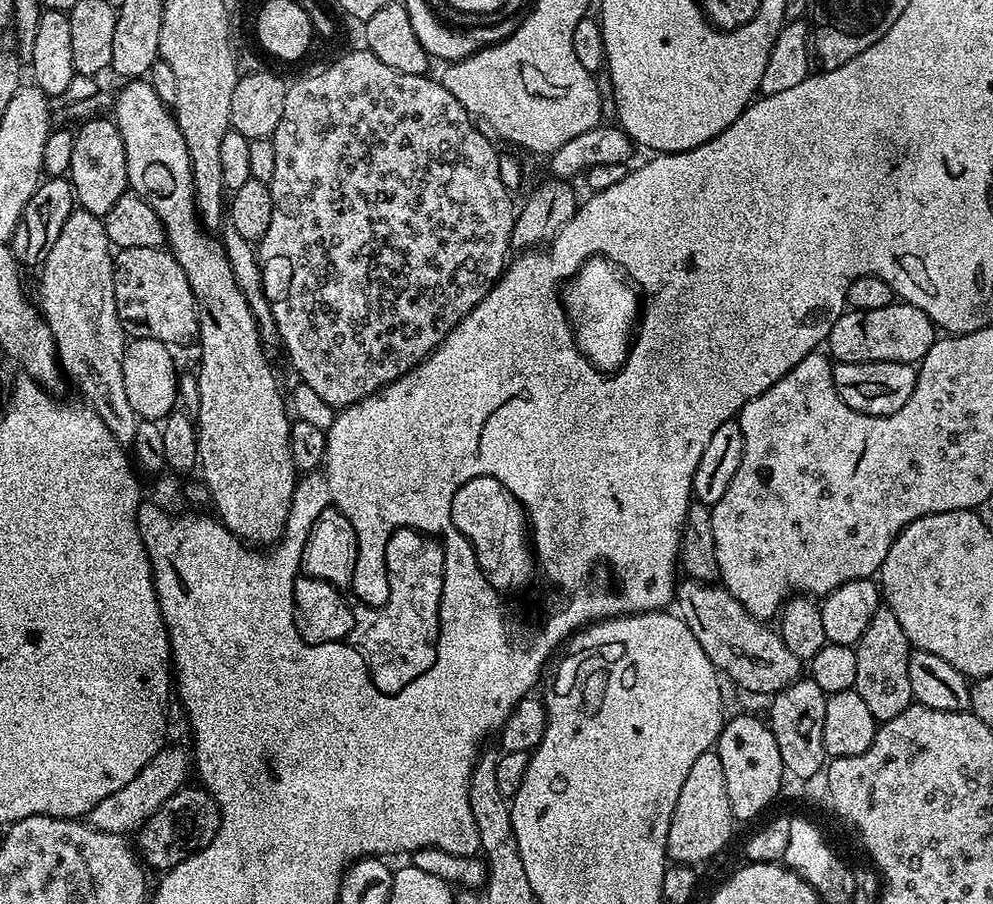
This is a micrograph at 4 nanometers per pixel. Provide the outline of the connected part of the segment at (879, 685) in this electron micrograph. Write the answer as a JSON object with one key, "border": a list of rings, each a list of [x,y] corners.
{"border":[[[887,606],[880,607],[874,618],[870,618],[866,634],[862,634],[854,647],[858,658],[858,678],[854,690],[862,702],[866,702],[870,714],[874,714],[876,721],[883,722],[905,712],[914,702],[908,669],[910,645],[902,626],[898,626],[898,618],[894,618]]]}

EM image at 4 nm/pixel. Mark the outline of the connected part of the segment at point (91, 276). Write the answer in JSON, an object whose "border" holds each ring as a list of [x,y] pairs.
{"border":[[[74,208],[40,266],[38,307],[44,321],[50,326],[65,377],[80,389],[81,399],[98,414],[115,440],[128,448],[134,440],[139,417],[126,398],[122,374],[128,336],[118,318],[113,259],[101,217]]]}

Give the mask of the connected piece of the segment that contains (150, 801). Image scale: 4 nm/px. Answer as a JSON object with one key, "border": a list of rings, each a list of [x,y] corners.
{"border":[[[171,746],[161,748],[158,754],[154,754],[154,758],[150,758],[150,762],[146,762],[146,766],[142,766],[142,770],[138,770],[134,782],[126,782],[126,786],[122,786],[122,790],[114,794],[106,794],[106,798],[102,798],[98,806],[91,808],[86,823],[106,834],[118,834],[122,837],[139,832],[147,820],[153,819],[159,809],[167,805],[173,794],[189,783],[190,756],[187,751],[185,752]]]}

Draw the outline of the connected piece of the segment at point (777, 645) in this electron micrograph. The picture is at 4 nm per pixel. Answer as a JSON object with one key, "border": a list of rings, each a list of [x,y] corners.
{"border":[[[686,578],[677,585],[674,598],[676,606],[682,609],[678,609],[680,618],[690,626],[717,671],[742,689],[771,698],[801,679],[801,661],[786,648],[779,631],[771,632],[767,623],[754,619],[722,586],[697,584]]]}

